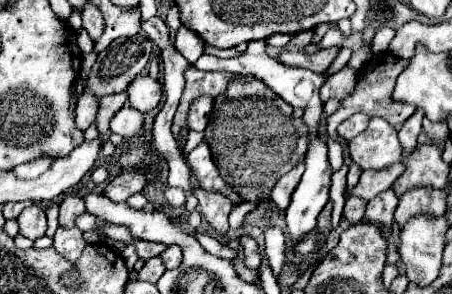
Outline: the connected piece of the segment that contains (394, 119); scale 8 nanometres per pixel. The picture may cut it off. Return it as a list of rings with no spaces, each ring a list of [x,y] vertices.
[[[391,52],[375,54],[375,56],[365,64],[365,68],[361,70],[361,74],[359,74],[359,84],[357,84],[355,92],[341,102],[341,108],[339,108],[333,116],[329,116],[329,120],[327,120],[327,132],[329,132],[329,136],[331,136],[333,140],[337,140],[337,126],[339,126],[343,120],[347,120],[349,116],[357,114],[357,112],[363,112],[363,114],[367,114],[367,116],[379,116],[379,118],[387,120],[391,126],[403,124],[417,108],[411,106],[411,104],[393,100],[391,94],[393,94],[397,76],[405,70],[407,64],[409,64],[409,60],[395,58],[395,54],[391,54]]]

